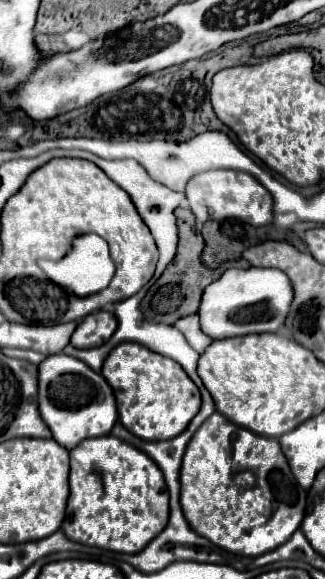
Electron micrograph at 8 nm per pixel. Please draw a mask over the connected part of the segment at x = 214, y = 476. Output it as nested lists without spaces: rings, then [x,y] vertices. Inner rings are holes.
[[[221,413],[211,415],[187,445],[181,467],[181,507],[189,525],[217,547],[241,557],[259,557],[283,545],[299,527],[305,515],[307,493],[295,483],[277,439],[261,437],[237,427]]]

